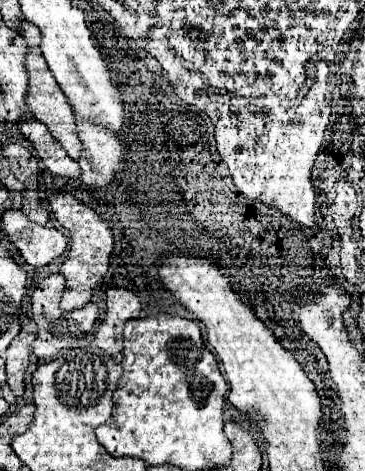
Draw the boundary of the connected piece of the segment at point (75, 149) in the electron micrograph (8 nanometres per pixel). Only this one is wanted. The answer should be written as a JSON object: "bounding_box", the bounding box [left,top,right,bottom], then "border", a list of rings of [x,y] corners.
{"bounding_box":[22,22,82,160],"border":[[[30,22],[24,24],[22,36],[28,42],[28,58],[26,58],[26,68],[28,68],[28,106],[30,106],[32,114],[34,114],[34,118],[48,126],[50,134],[62,144],[62,148],[68,152],[68,156],[72,160],[78,160],[78,156],[82,152],[82,142],[78,140],[74,114],[72,114],[72,108],[70,108],[64,92],[58,88],[58,82],[50,74],[50,68],[48,68],[44,56],[42,56],[42,50],[40,50],[42,36],[40,36],[38,28],[34,24],[30,24]]]}

